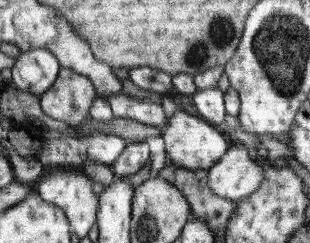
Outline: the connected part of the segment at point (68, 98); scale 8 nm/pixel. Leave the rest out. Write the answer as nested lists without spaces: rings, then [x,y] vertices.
[[[61,68],[53,86],[40,94],[39,104],[47,116],[75,126],[90,113],[95,98],[96,88],[89,78]]]

